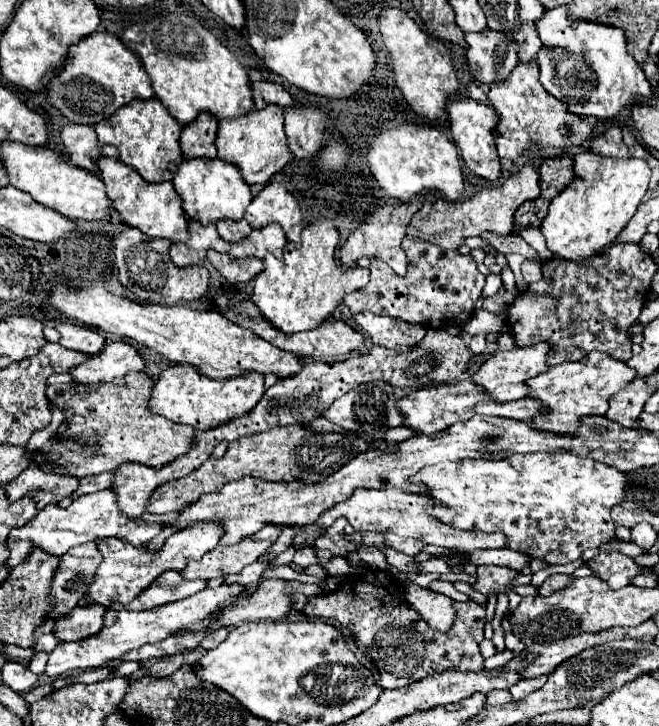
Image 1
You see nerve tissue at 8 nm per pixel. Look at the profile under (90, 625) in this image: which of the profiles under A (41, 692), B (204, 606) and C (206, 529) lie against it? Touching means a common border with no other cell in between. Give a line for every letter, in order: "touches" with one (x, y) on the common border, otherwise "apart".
A: apart
B: touches (83, 639)
C: touches (98, 604)

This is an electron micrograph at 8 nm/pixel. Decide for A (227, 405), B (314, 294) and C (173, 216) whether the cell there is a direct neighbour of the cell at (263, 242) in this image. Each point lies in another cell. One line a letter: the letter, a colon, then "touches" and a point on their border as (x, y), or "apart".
A: apart
B: touches (275, 256)
C: apart

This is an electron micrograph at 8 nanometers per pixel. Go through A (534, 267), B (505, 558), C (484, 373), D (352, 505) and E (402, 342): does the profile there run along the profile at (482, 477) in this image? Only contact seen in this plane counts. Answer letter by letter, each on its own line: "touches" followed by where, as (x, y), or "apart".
A: apart
B: touches (519, 551)
C: apart
D: touches (459, 528)
E: apart

